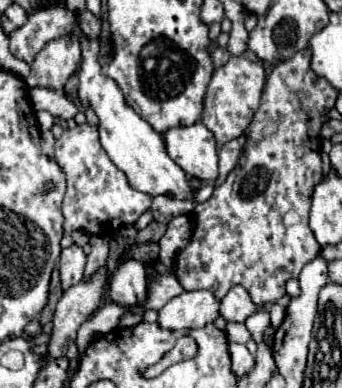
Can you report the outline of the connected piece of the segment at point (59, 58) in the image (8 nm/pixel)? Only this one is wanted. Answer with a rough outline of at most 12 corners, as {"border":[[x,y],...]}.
{"border":[[79,36],[47,42],[35,56],[29,88],[63,90],[81,62]]}

